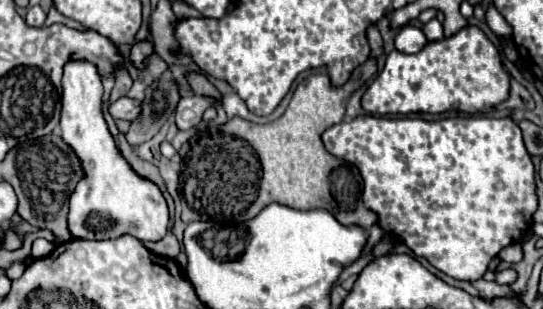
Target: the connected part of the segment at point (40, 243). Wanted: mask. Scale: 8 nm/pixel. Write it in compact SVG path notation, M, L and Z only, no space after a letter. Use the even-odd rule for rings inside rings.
M36 239L34 243L32 243L32 259L40 259L40 257L46 257L50 251L54 249L54 245L50 243L50 241L46 241L46 239Z

